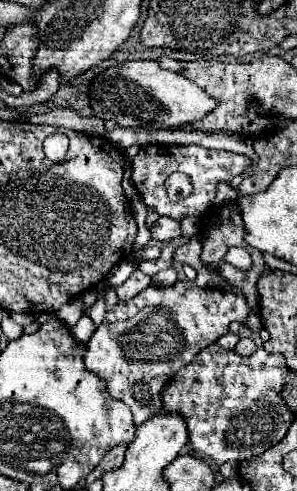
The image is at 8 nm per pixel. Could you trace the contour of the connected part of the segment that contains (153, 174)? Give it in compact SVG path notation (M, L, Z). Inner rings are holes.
M149 144L139 150L139 154L133 160L133 174L131 182L141 194L143 204L147 208L153 208L159 216L169 216L173 220L183 220L185 216L203 216L207 208L211 206L215 198L217 184L221 182L231 182L237 174L241 174L247 166L251 164L249 156L243 154L233 154L225 150L207 150L203 146L169 146L169 144ZM173 172L183 172L191 178L193 192L179 200L171 202L165 188L165 180Z

